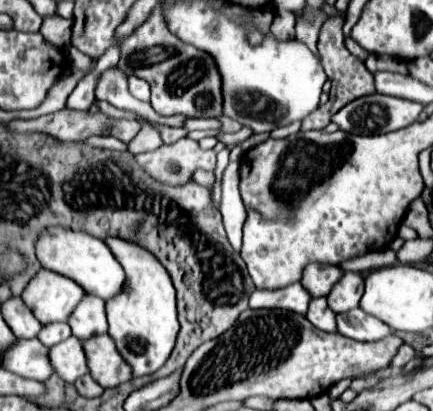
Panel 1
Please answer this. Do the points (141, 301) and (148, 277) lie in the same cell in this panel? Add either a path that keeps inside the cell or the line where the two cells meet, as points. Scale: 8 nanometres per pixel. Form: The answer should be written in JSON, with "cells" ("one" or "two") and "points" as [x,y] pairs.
{"cells":"one","points":[[147,289]]}

